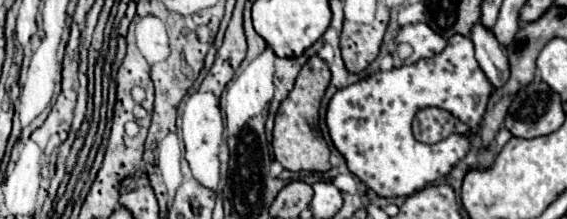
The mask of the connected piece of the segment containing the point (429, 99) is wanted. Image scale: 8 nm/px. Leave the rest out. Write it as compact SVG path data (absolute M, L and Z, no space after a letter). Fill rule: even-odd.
M453 35L447 41L447 47L443 53L431 57L431 59L419 59L413 65L403 65L391 71L377 71L345 89L339 89L333 99L329 101L327 107L327 129L331 135L333 145L337 151L345 157L347 167L353 175L357 175L369 189L373 189L379 197L409 197L411 193L423 189L429 183L435 183L437 179L447 177L453 167L469 153L471 141L479 131L481 117L487 109L487 99L491 93L491 83L483 75L477 59L475 59L475 49L473 41L463 35ZM437 105L461 119L463 123L469 125L471 135L449 135L445 141L439 141L435 145L425 145L419 143L413 133L411 133L411 121L415 113L421 107Z

